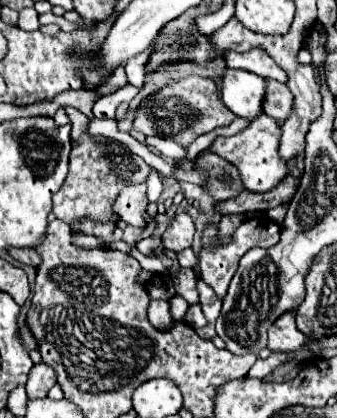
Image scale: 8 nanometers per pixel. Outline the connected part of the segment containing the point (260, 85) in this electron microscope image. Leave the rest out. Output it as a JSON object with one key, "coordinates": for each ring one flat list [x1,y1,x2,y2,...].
{"coordinates":[[227,69,221,83,221,101,231,113,243,119,257,119,263,115,267,81,255,73,243,73,241,69]]}

